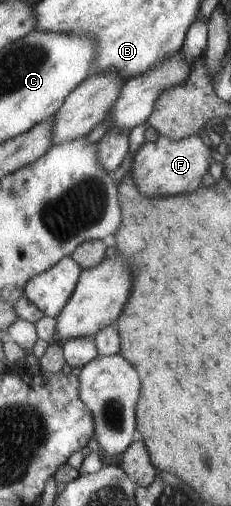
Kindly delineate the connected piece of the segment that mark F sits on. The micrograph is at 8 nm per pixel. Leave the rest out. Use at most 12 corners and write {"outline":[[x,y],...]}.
{"outline":[[198,134],[133,153],[142,195],[192,193],[210,165]]}

